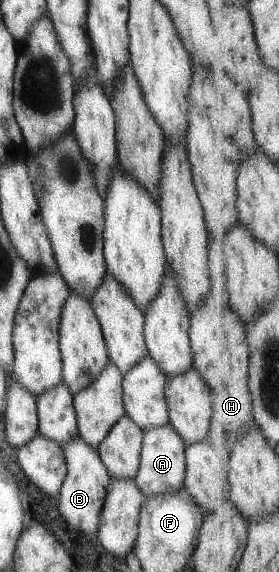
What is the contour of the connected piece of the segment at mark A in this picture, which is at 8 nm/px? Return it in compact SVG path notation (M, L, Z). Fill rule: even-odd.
M169 424L142 431L139 467L132 482L141 491L143 497L145 495L157 495L157 493L173 493L184 488L184 447L183 439L177 435L177 431Z

